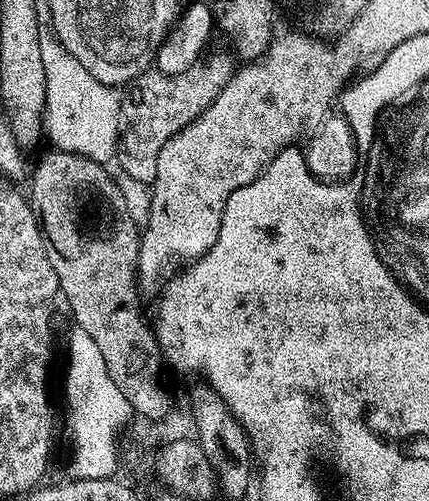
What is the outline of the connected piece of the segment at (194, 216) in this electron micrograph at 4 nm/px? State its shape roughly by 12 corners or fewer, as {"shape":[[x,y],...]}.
{"shape":[[277,36],[158,153],[138,277],[220,238],[297,144],[325,46]]}

